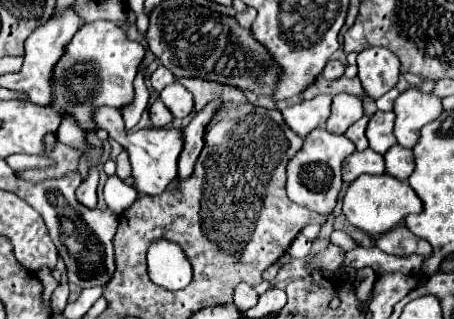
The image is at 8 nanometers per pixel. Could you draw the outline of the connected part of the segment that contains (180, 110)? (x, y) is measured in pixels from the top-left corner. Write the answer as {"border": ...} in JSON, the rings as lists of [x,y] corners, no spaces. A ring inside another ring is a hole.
{"border":[[[178,81],[164,87],[164,91],[160,93],[160,101],[172,111],[174,117],[180,117],[180,119],[188,117],[192,113],[192,109],[194,109],[192,95]]]}

